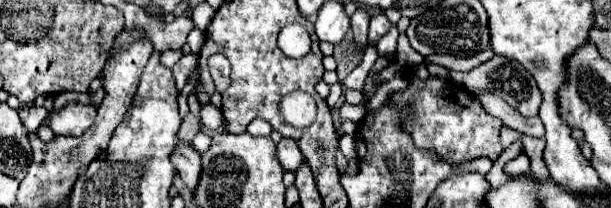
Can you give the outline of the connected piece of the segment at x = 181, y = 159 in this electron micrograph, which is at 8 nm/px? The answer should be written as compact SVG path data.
M180 143L172 155L172 163L176 163L176 169L178 169L182 181L186 183L186 187L190 191L194 191L196 183L200 181L200 163L202 163L200 155L194 151L194 147Z

